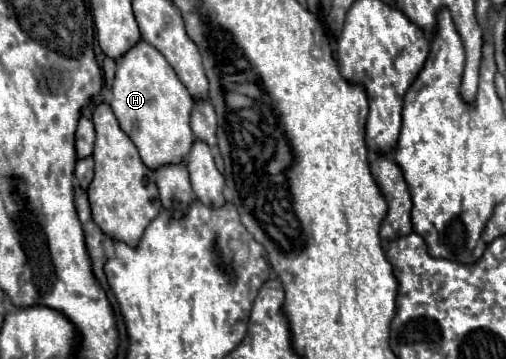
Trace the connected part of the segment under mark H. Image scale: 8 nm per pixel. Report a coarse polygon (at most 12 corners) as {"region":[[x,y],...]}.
{"region":[[145,39],[117,61],[111,109],[147,167],[195,141],[193,97]]}

